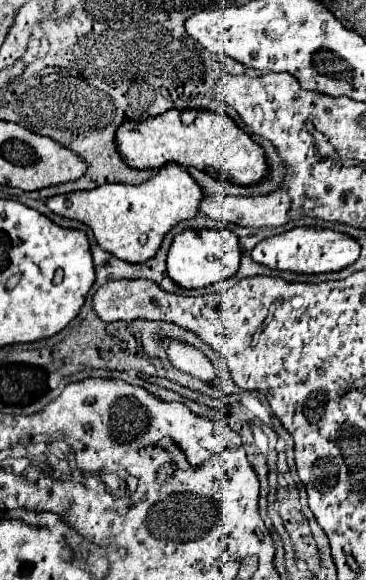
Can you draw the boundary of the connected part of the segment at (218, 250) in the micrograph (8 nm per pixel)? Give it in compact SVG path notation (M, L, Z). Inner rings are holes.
M212 228L212 230L184 230L174 236L168 256L166 256L166 268L174 282L182 284L182 288L200 288L216 284L224 278L230 278L236 274L240 264L240 248L238 238L232 230Z

